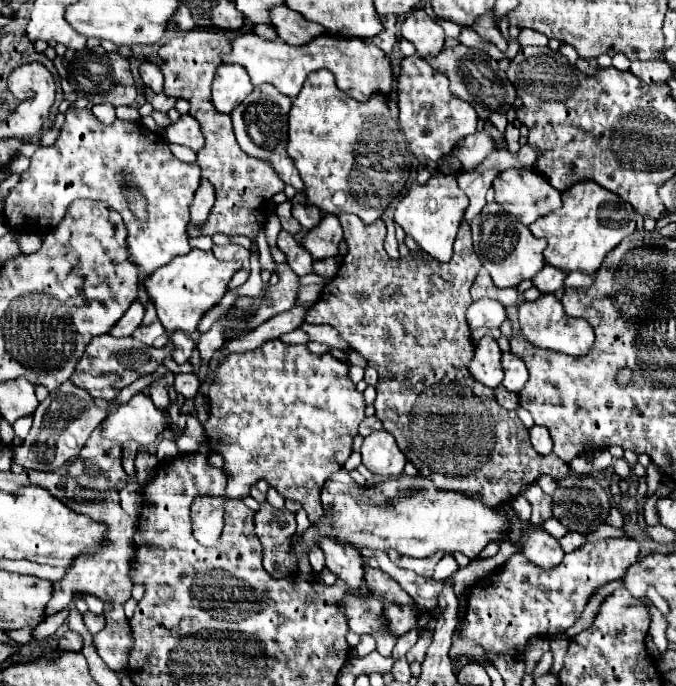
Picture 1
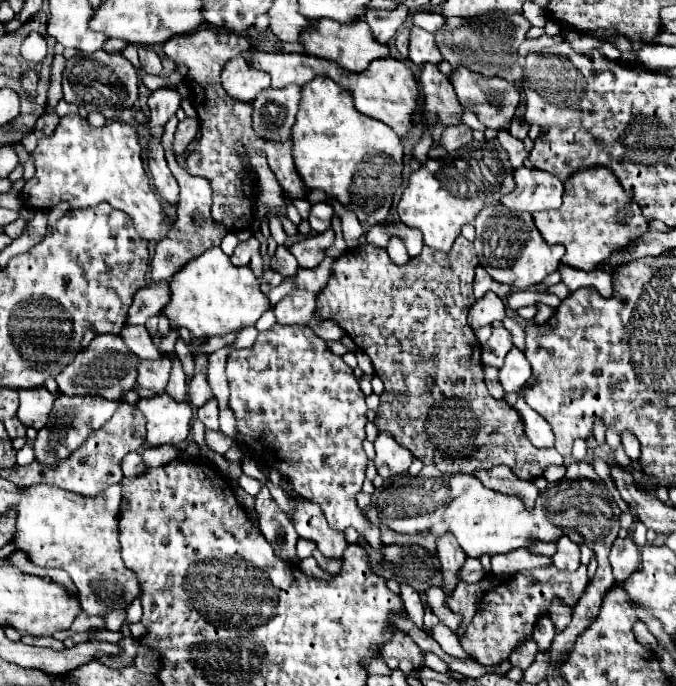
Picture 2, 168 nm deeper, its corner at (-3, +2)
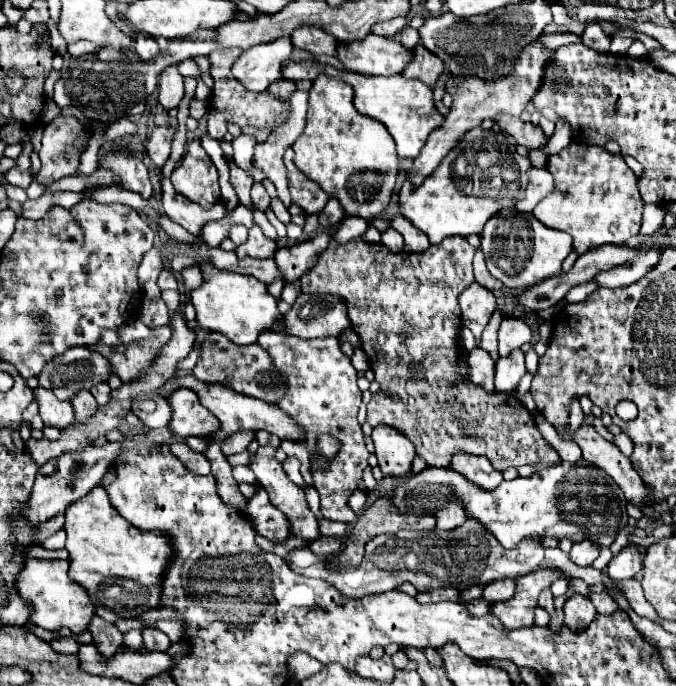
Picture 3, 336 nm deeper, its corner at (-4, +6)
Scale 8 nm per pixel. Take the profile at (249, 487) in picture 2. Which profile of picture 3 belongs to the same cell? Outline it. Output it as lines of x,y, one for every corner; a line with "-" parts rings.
235,466
233,468
233,478
237,482
247,482
247,484
255,484
257,482
257,478
255,478
255,474
253,474
253,470
249,466

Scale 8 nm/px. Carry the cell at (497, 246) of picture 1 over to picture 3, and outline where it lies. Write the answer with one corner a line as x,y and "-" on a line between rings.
501,210
495,218
487,220
481,232
481,250
487,258
487,270
491,276
503,282
505,288
527,288
543,282
545,278
561,272
561,262
569,256
571,236
543,226
531,212

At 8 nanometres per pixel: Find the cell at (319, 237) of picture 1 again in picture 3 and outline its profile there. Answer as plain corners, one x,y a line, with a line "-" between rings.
321,230
311,240
279,248
273,258
279,266
285,282
299,280
307,270
311,270
311,266
315,266
315,262
317,262
319,252
323,252
327,248
329,240
331,240
331,234
327,230

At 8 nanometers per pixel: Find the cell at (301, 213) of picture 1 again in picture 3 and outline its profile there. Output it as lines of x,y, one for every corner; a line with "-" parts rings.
329,198
327,206
319,212
319,224
325,226
325,228
333,228
333,226
337,226
341,222
343,216
345,216
345,210
341,208
339,200

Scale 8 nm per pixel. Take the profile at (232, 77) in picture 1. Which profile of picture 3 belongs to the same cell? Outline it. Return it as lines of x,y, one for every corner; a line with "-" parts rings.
279,38
269,44
257,44
245,50
231,66
235,78
251,92
263,92
281,78
281,68
289,60
291,40

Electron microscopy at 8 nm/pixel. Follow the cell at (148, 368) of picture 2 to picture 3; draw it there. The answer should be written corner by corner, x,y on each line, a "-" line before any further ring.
161,326
155,330
155,338
147,342
133,342
121,346
105,346
103,342
97,342
91,348
111,360
113,372
123,382
133,382
135,378
141,376
143,370
149,368
149,364
155,360
159,350
169,342
169,338
171,338
169,326

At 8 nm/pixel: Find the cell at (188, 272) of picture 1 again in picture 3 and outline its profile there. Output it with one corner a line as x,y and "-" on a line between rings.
203,262
199,268
203,284
191,290
191,302
197,310
197,326
201,330
219,332
235,344
253,344
263,330
281,318
277,300
267,292
267,286
261,280
237,272
217,270
211,262

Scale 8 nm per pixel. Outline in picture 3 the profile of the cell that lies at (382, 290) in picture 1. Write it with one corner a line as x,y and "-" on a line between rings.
463,236
445,238
445,242
419,254
393,254
383,244
367,244
361,238
353,238
343,246
331,240
327,250
319,256
317,264
307,274
303,274
301,284
303,292
307,294
335,294
345,300
351,328
359,334
361,348
369,356
371,370
375,372
375,380
381,386
381,390
367,404
367,422
373,428
381,424
395,426
395,430
405,434
415,444
417,456
421,456
429,466
445,468
449,466
449,454
457,452
485,456
491,460
493,468
501,472
509,466
519,468
523,464
537,464
541,460
557,462
557,452
541,440
531,412
515,396
493,394
493,400
489,400
489,394
481,386
473,384
457,372
463,352
459,344
459,296
473,282
473,256
475,248

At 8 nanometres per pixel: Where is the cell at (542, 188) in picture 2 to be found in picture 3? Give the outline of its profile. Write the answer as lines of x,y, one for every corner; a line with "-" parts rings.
529,168
527,176
529,184
525,188
525,198
515,204
515,208
521,212
531,212
543,198
547,198
547,194
551,194
551,190
555,190
555,178
547,170

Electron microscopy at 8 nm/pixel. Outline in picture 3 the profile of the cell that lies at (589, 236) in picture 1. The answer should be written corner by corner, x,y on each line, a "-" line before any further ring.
571,142
567,148
563,148
557,154
547,156
547,166
545,166
557,182
555,194
543,198
539,206
535,206
533,214
539,222
553,230
563,230
573,236
573,250
581,256
587,250
599,248
603,244
617,244
625,242
631,236
639,234
641,228
641,212
643,212
643,200
639,196
637,188
637,176
631,172
631,168
625,164
621,154
609,154
601,146
589,146
581,142

